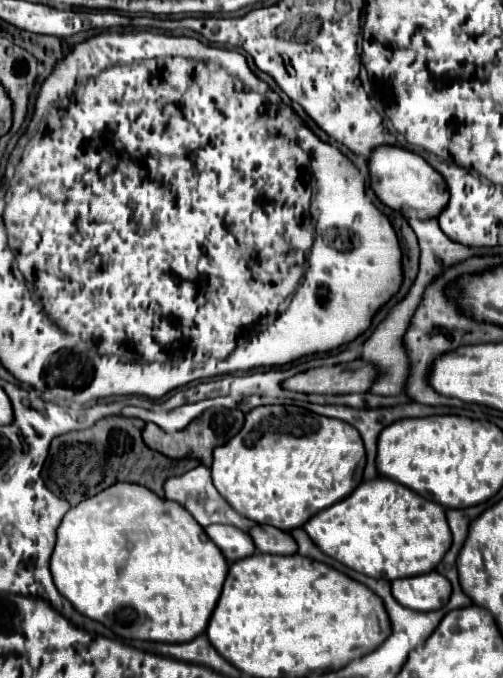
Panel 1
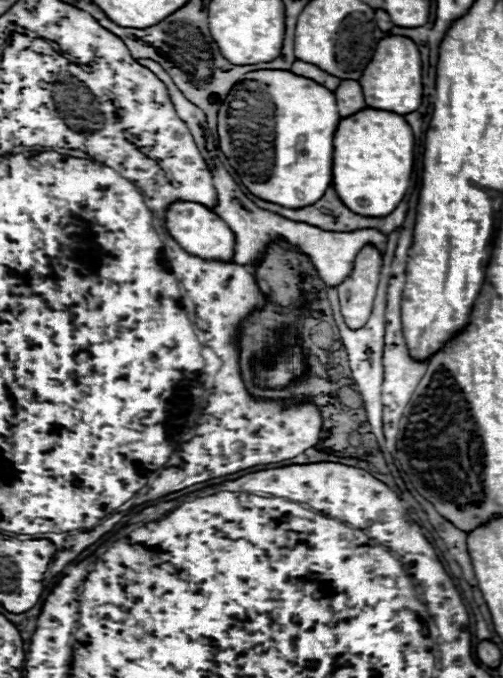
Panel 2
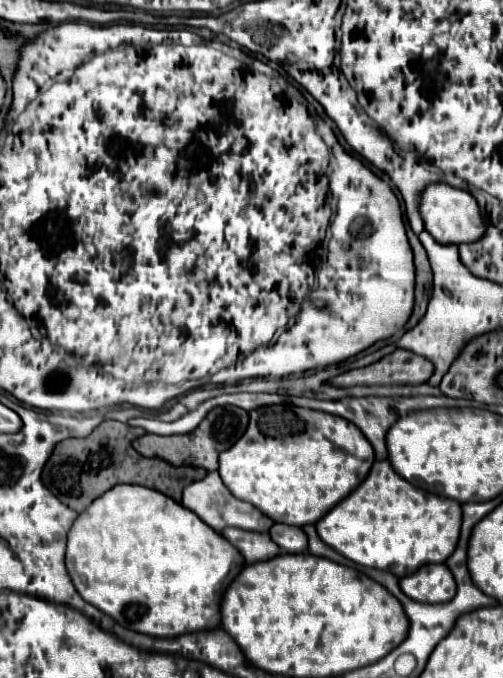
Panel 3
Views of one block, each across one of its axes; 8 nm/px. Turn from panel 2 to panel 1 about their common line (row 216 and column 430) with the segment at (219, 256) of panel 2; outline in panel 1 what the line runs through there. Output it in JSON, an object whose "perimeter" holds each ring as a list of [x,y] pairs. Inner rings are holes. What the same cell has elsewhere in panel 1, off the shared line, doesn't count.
{"perimeter":[[[378,146],[368,160],[372,190],[392,210],[402,212],[404,218],[438,218],[450,200],[444,178],[418,154],[396,146]]]}

